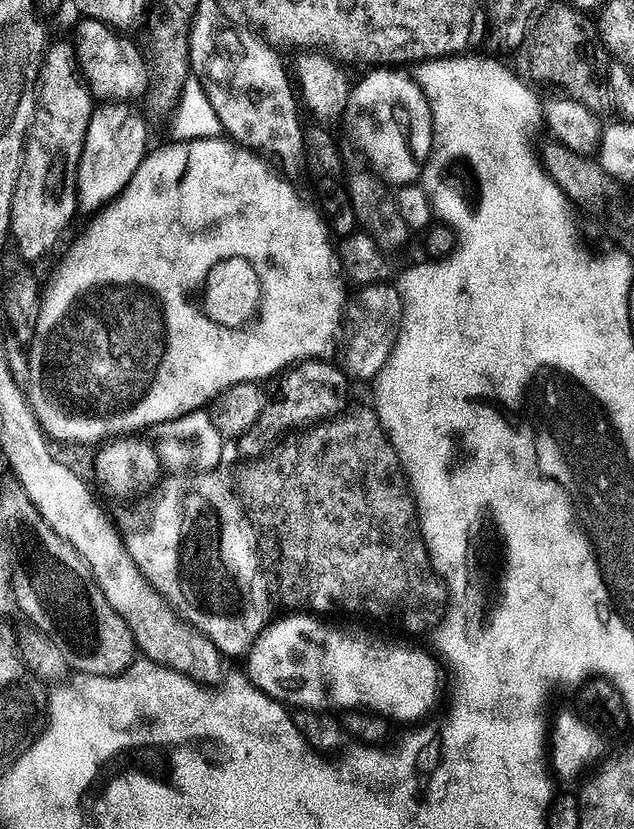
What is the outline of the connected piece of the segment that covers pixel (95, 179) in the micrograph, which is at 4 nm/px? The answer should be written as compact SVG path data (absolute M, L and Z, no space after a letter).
M126 96L111 99L95 111L77 184L79 202L85 211L88 209L92 214L97 213L128 188L150 152L148 120L150 114L147 107Z

